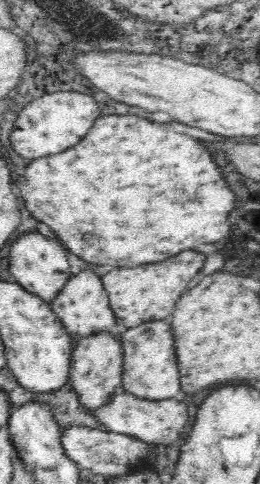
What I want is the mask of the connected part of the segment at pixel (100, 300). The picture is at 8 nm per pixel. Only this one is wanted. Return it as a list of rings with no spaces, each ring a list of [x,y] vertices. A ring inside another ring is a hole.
[[[87,268],[87,270],[82,270],[76,275],[72,275],[69,280],[67,280],[67,284],[63,286],[63,290],[57,294],[57,298],[51,300],[49,303],[51,310],[59,317],[62,325],[70,334],[72,342],[77,342],[77,340],[81,340],[81,338],[87,338],[87,336],[91,336],[91,334],[97,334],[97,332],[101,332],[101,330],[102,332],[112,334],[117,340],[122,340],[122,335],[117,331],[117,319],[113,309],[111,309],[108,294],[105,288],[103,288],[103,284],[101,284],[101,270],[105,272],[107,268],[99,268],[99,270],[95,270],[95,272]]]

